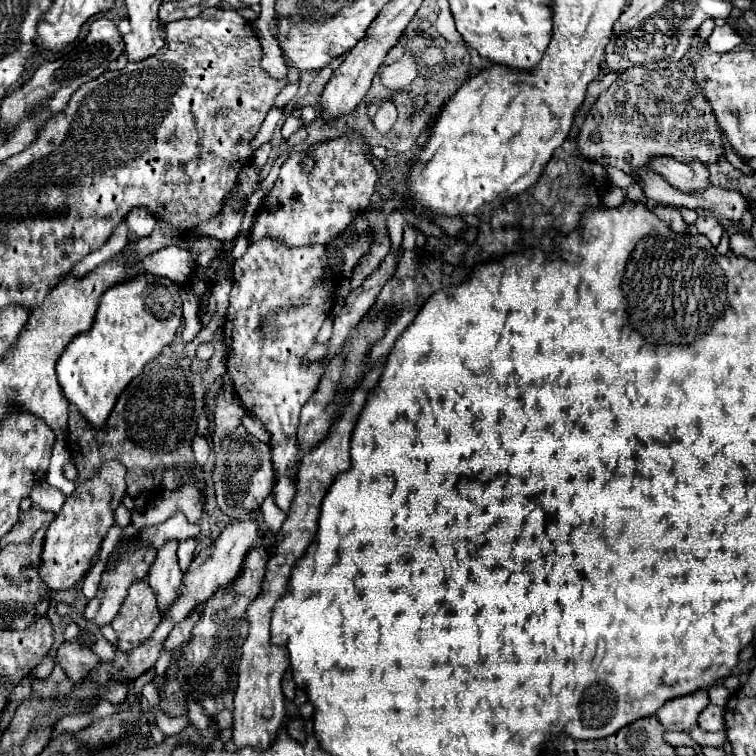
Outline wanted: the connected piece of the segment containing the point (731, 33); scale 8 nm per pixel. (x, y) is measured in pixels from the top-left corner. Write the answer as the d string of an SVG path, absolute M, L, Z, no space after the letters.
M724 24L724 26L716 26L714 32L708 38L708 48L712 52L730 52L736 46L740 46L744 42L744 36L740 32L736 32L732 26Z

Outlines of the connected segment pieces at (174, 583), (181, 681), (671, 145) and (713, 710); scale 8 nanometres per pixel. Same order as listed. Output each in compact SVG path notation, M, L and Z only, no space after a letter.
M166 542L158 550L156 560L148 572L148 584L156 594L160 614L166 614L174 604L174 600L180 596L182 572L178 568L176 548L178 548L178 542Z
M254 548L252 552L248 552L240 574L228 586L222 586L220 590L216 590L214 596L204 604L202 616L192 630L192 640L184 646L184 654L182 654L178 666L176 666L176 662L172 662L170 668L166 670L168 682L166 682L164 692L160 694L160 706L158 706L162 712L166 712L170 716L184 716L186 714L186 696L184 696L186 694L186 676L190 678L192 692L204 704L204 708L210 716L216 716L218 712L222 712L226 708L232 710L232 692L236 688L236 668L238 668L238 660L240 660L240 648L242 648L246 634L248 634L248 620L244 616L246 616L246 608L262 592L262 580L266 574L264 568L266 568L266 548Z
M632 66L618 74L614 84L600 94L596 104L586 116L586 122L580 128L578 136L578 150L588 156L590 160L600 162L602 166L614 166L632 178L638 180L640 170L650 168L650 160L658 156L670 156L680 160L682 164L700 162L704 166L716 164L724 158L724 132L720 130L712 104L702 94L698 82L686 76L686 72L678 68L658 68L648 70L644 66Z
M714 704L704 708L704 712L700 712L700 716L698 716L698 726L708 732L724 730L724 708L714 706Z

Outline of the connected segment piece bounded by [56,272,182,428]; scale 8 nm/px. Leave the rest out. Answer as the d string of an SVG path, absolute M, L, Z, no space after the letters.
M144 272L108 288L100 298L92 330L78 334L56 362L58 382L66 400L74 404L94 428L102 428L128 382L174 340L180 320L180 286L168 278Z

